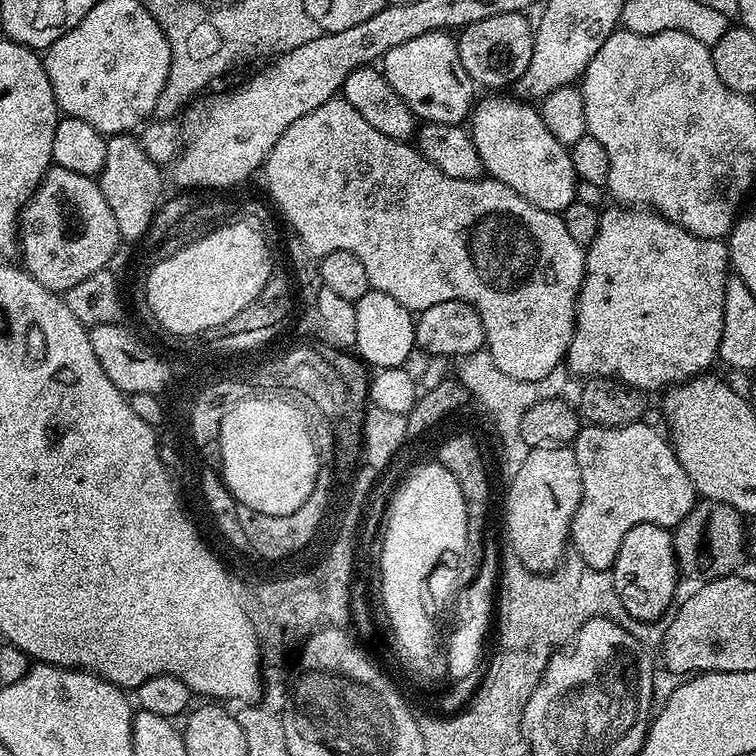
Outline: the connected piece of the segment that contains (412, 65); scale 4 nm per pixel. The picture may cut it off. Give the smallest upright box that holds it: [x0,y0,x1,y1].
[382,33,474,125]

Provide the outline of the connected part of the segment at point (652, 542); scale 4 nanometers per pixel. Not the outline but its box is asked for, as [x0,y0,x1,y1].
[610,524,678,620]

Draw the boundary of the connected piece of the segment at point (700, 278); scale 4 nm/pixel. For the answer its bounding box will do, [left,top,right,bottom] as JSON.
[566,206,730,393]

